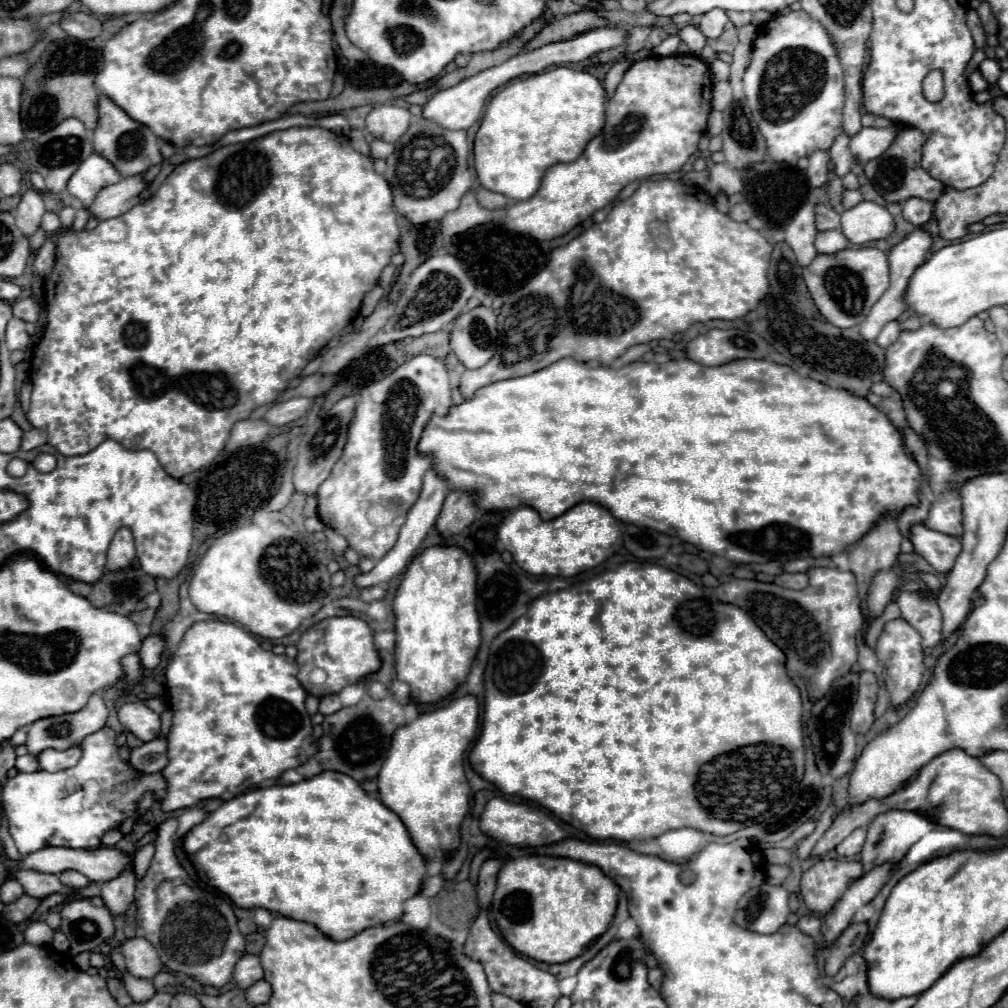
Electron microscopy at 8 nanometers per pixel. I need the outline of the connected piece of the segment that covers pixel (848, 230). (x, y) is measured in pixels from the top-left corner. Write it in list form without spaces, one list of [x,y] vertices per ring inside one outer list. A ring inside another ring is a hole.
[[[860,202],[842,214],[842,232],[852,244],[868,244],[890,236],[894,218],[876,202]]]

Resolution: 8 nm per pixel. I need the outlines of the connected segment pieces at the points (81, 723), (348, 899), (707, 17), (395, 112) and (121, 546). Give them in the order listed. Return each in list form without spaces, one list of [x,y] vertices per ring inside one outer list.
[[[92,694],[88,704],[72,714],[42,718],[30,724],[26,748],[30,754],[40,754],[46,748],[64,750],[80,744],[88,734],[104,728],[108,708],[100,694]]]
[[[322,772],[310,780],[302,780],[298,784],[288,784],[288,786],[268,786],[268,788],[256,788],[248,794],[240,794],[234,800],[224,802],[220,808],[216,808],[202,824],[194,826],[186,838],[184,838],[184,850],[190,856],[196,872],[200,874],[200,878],[204,880],[204,872],[208,878],[208,884],[218,888],[220,892],[224,892],[226,896],[230,896],[230,900],[240,906],[240,908],[266,908],[270,912],[278,912],[282,916],[300,920],[300,922],[308,922],[312,926],[316,926],[324,936],[332,938],[332,940],[348,940],[352,936],[356,936],[358,932],[372,928],[372,926],[380,926],[380,924],[388,924],[394,920],[400,920],[404,910],[402,904],[416,896],[422,890],[422,882],[426,876],[426,858],[418,852],[418,848],[414,846],[404,822],[390,810],[386,808],[380,800],[370,798],[356,780],[352,780],[346,774],[340,772]]]
[[[712,10],[708,14],[702,14],[698,28],[706,38],[718,38],[724,32],[724,26],[728,24],[728,20],[730,18],[726,10]]]
[[[374,106],[374,110],[366,116],[366,130],[386,142],[396,142],[412,122],[412,114],[400,106]]]
[[[120,528],[110,542],[106,568],[126,568],[134,560],[134,536],[128,528]]]

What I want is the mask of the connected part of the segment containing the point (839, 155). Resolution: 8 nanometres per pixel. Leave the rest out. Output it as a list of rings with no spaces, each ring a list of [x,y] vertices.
[[[842,132],[842,134],[838,134],[836,136],[836,140],[834,140],[834,144],[830,146],[830,158],[832,158],[832,162],[834,162],[834,166],[836,166],[836,174],[842,178],[844,174],[848,174],[850,172],[850,168],[852,168],[852,164],[854,164],[854,158],[852,158],[852,154],[850,154],[850,150],[848,150],[848,136]]]

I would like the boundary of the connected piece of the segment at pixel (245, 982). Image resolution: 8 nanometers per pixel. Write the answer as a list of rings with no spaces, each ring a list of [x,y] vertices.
[[[244,954],[234,966],[234,986],[240,990],[248,990],[252,984],[262,980],[262,976],[264,976],[264,970],[260,968],[258,956]]]

